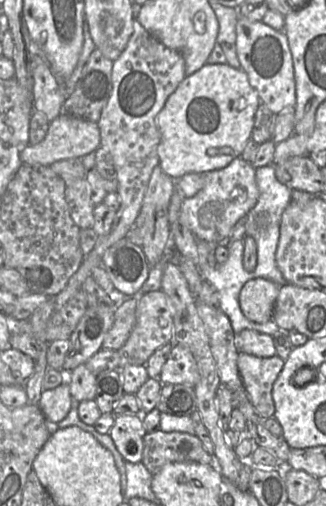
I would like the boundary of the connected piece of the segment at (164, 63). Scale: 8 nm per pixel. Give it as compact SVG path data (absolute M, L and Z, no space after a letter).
M134 19L133 33L121 55L113 62L112 93L98 121L101 146L109 150L116 169L120 206L110 232L98 238L66 287L54 297L53 312L59 311L82 290L84 281L101 264L104 253L125 237L135 224L152 171L159 163L158 145L161 134L157 127L157 115L185 77L182 55L163 45Z

